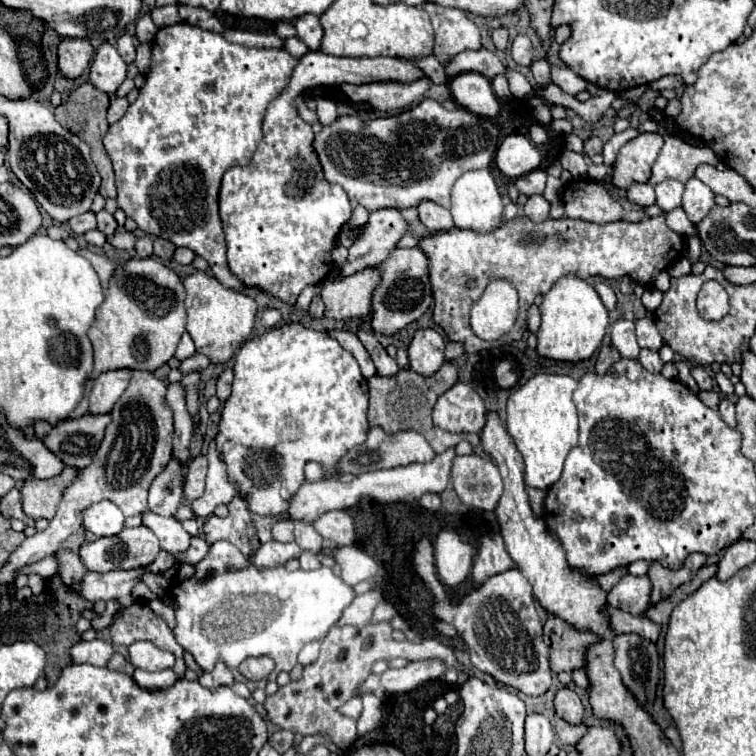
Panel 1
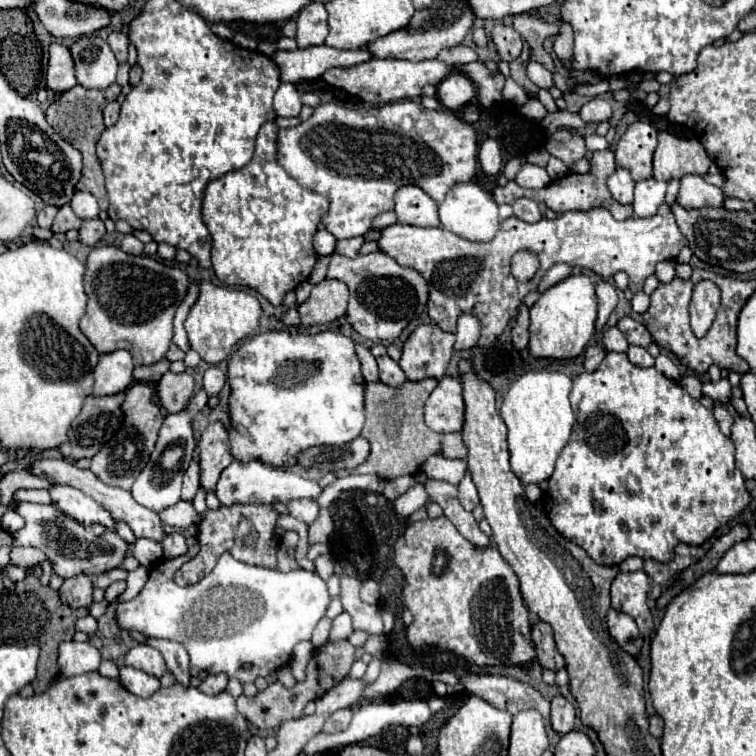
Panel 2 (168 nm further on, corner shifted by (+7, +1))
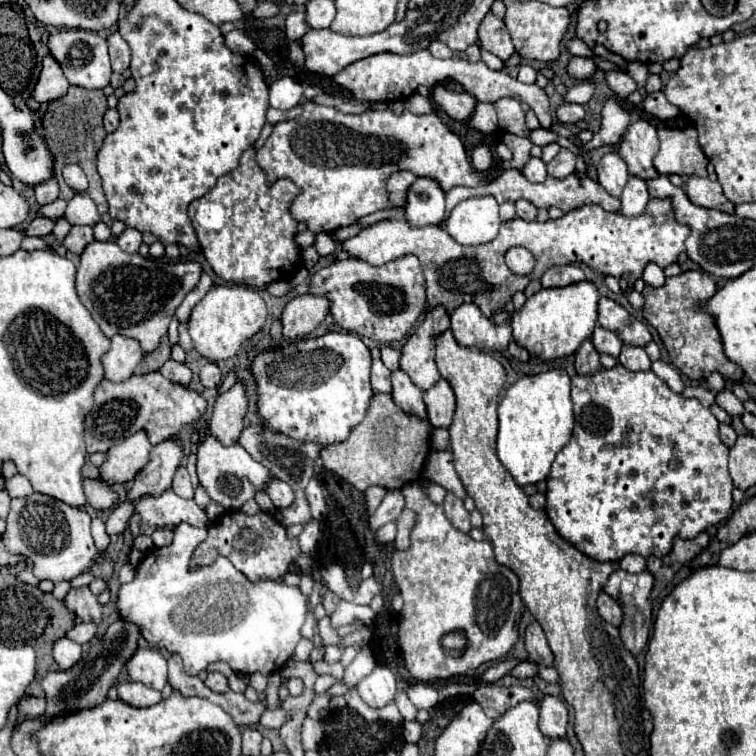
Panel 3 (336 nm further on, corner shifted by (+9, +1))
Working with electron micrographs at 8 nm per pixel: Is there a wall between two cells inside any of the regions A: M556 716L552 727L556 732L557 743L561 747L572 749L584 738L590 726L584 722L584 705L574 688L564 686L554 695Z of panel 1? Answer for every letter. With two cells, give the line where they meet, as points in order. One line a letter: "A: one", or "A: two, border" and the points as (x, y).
A: two, border (556, 716), (558, 715), (572, 724), (583, 722)

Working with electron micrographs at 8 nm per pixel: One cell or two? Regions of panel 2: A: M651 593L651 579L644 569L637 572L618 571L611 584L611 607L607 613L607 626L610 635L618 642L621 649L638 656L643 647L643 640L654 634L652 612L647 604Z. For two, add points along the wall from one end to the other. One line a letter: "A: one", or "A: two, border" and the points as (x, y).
A: two, border (610, 607), (627, 613), (635, 622), (643, 639)

